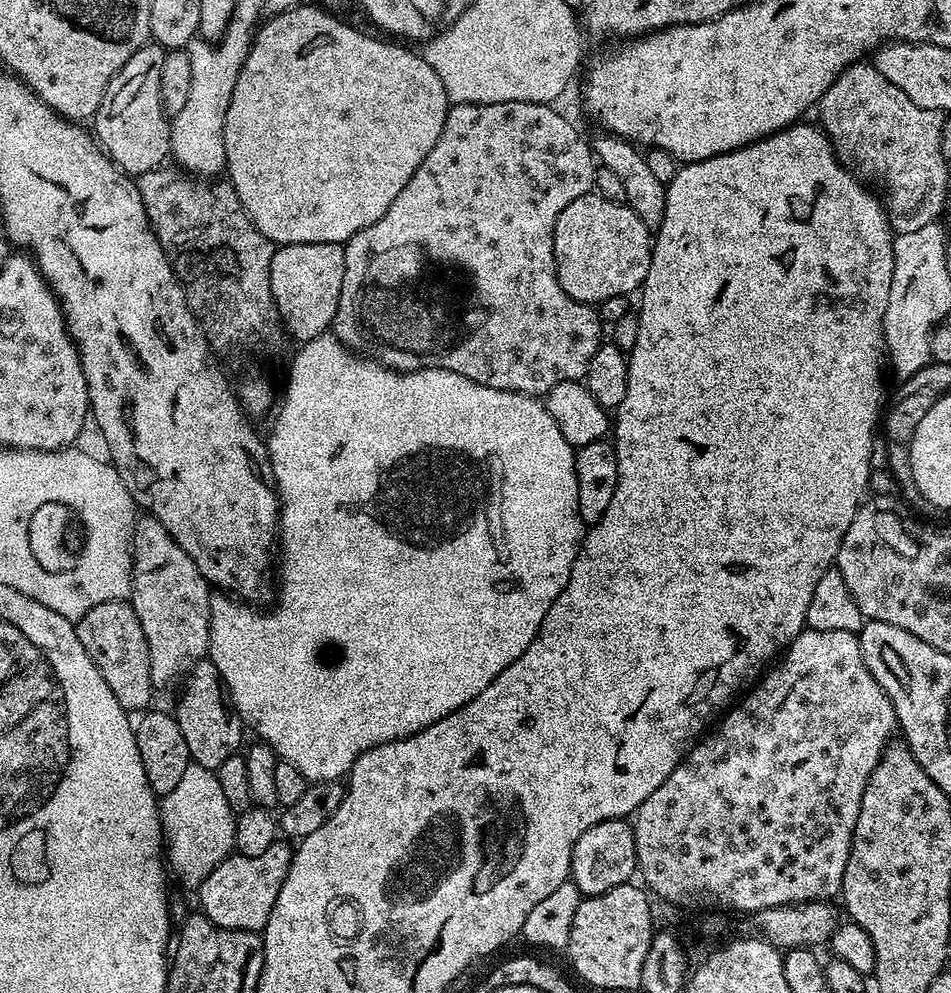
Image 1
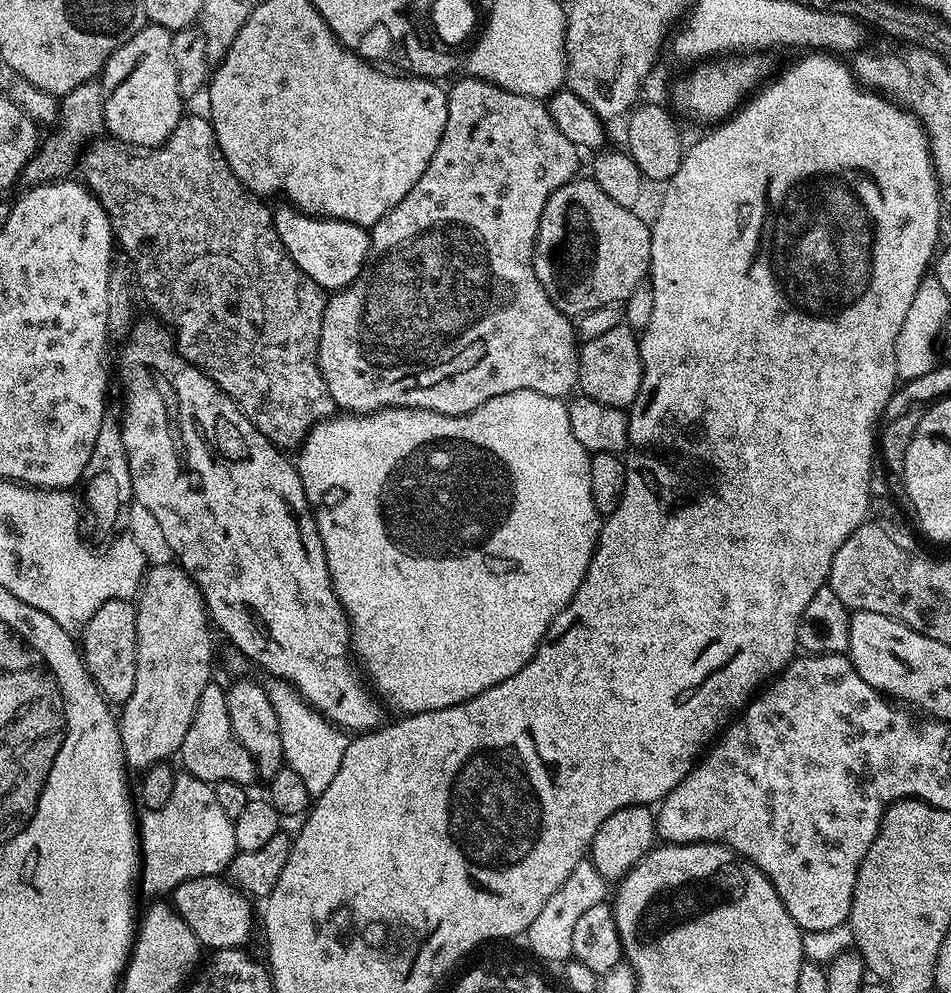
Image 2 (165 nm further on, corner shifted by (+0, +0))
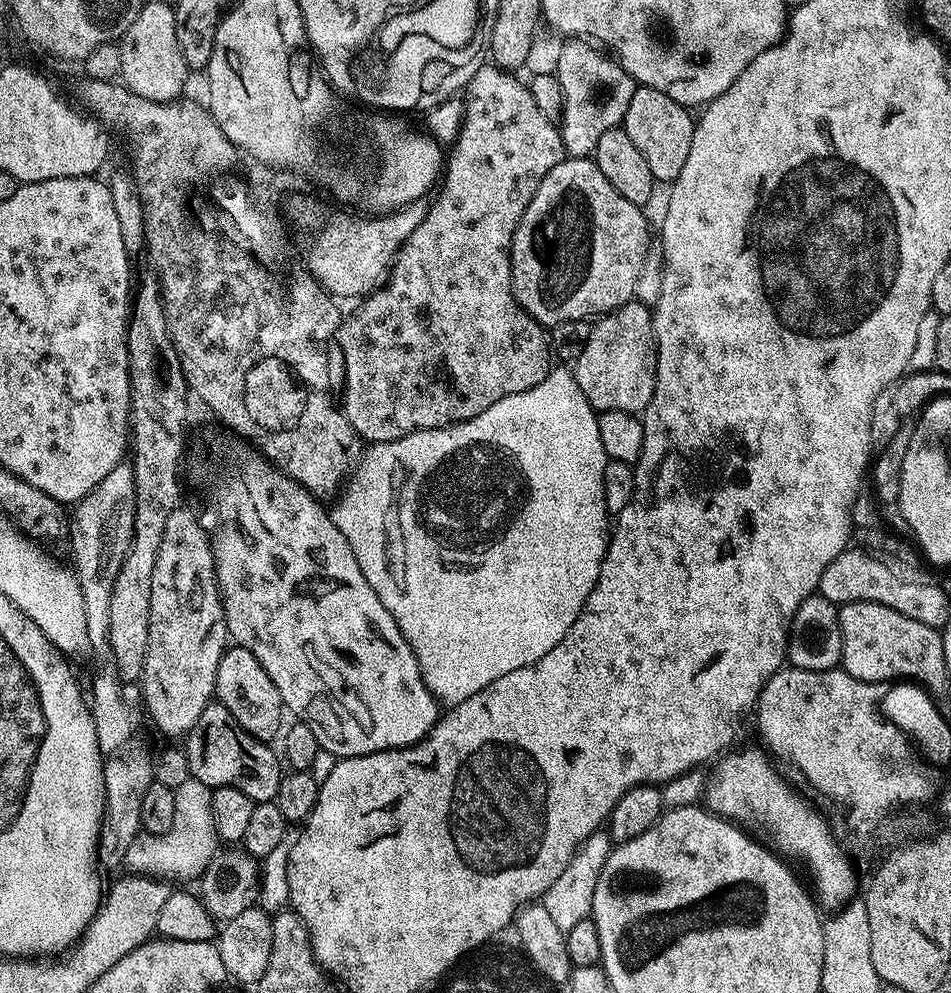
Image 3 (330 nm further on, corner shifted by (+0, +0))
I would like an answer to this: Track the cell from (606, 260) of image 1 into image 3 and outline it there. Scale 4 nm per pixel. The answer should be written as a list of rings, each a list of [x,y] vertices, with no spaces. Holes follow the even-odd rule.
[[[565,158],[556,164],[542,178],[538,190],[534,190],[534,198],[530,198],[530,206],[522,214],[522,218],[516,223],[516,229],[512,235],[512,293],[516,295],[524,311],[530,313],[541,326],[555,326],[562,322],[571,320],[588,320],[589,318],[599,318],[607,313],[613,312],[616,308],[629,303],[635,297],[638,286],[638,270],[642,270],[642,262],[646,258],[650,247],[648,241],[648,220],[643,216],[641,205],[634,202],[626,202],[610,182],[606,182],[606,174],[598,170],[595,159],[592,158]]]

